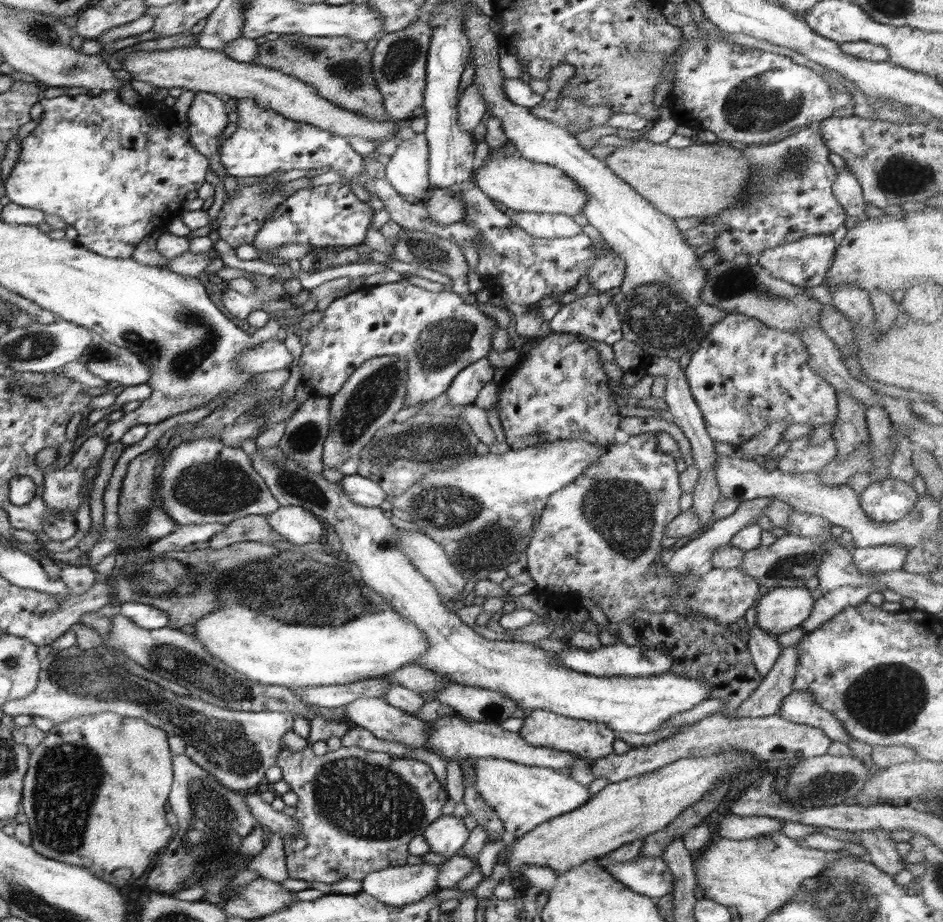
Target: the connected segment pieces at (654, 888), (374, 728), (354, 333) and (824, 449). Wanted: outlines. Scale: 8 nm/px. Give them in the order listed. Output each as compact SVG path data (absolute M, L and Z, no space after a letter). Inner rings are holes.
M644 856L624 863L610 863L604 870L633 892L652 900L674 891L674 876L660 857Z
M383 698L358 699L345 707L346 718L354 726L370 730L380 740L400 743L407 748L427 746L429 724L388 704Z
M403 278L398 280L397 282L381 284L381 285L364 285L359 290L351 291L347 295L342 297L338 297L330 303L330 305L323 312L322 320L316 325L312 326L312 328L306 328L304 332L298 332L295 334L299 336L301 339L301 344L303 345L303 351L300 355L300 358L294 362L298 368L300 368L302 372L300 383L307 383L308 387L310 387L311 396L328 396L332 398L334 395L340 392L344 383L348 382L348 378L354 372L355 368L362 366L364 362L370 360L371 358L381 357L384 355L398 355L403 356L408 359L408 386L406 386L406 397L404 397L404 407L412 407L418 404L424 404L428 401L434 400L440 395L444 394L444 392L448 391L450 387L450 383L452 380L456 378L456 375L464 370L464 367L470 366L473 362L480 360L487 356L487 354L492 350L491 340L494 332L498 330L499 327L496 324L496 321L492 319L488 314L485 314L478 307L478 302L473 304L467 304L464 301L464 298L459 294L456 294L454 291L441 291L434 292L423 289L422 287L418 287L414 284L411 284L407 278ZM396 334L401 334L402 339L398 342L392 342L392 338L396 336Z
M831 438L822 442L818 448L791 449L775 462L780 472L795 475L806 472L819 474L826 468L828 462L832 462L836 454L836 441Z

